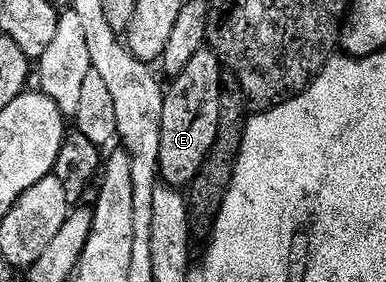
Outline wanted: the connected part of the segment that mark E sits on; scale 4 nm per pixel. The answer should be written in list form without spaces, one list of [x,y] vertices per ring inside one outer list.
[[[204,49],[198,51],[181,69],[181,73],[174,76],[172,87],[166,88],[163,97],[163,116],[161,117],[161,157],[159,158],[159,178],[166,186],[176,189],[190,188],[191,182],[197,177],[201,165],[207,160],[207,154],[213,149],[217,141],[217,117],[221,113],[221,81],[225,68],[219,62],[214,51]]]

